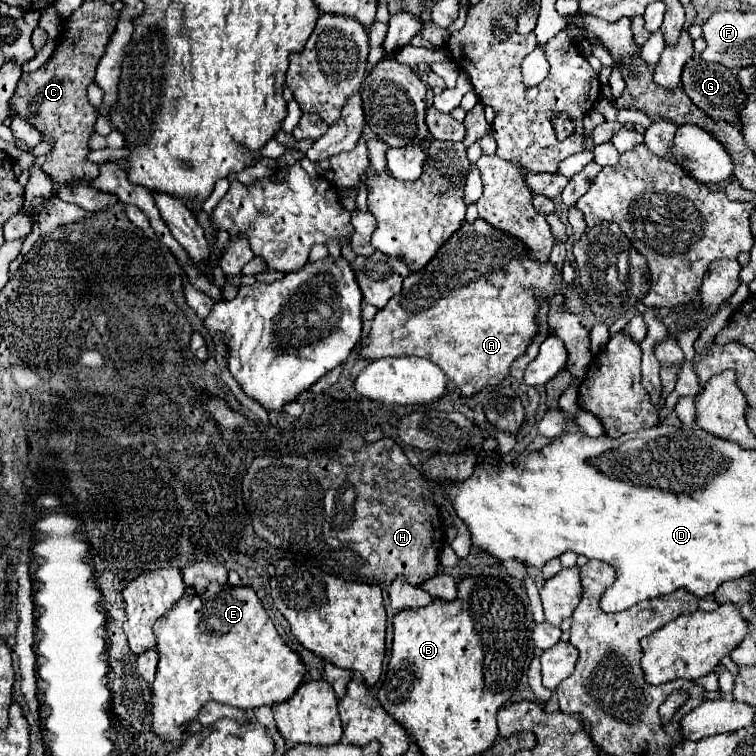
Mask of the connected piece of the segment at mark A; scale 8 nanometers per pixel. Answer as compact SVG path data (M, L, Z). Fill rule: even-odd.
M474 220L474 222L462 222L462 228L456 230L452 234L452 238L448 238L442 248L436 252L436 256L430 260L430 264L426 264L422 270L410 274L404 284L402 284L402 292L396 294L382 310L378 310L378 314L374 316L372 320L372 330L366 338L366 342L362 340L362 350L360 354L366 358L366 360L376 360L376 358L386 358L386 356L420 356L420 358L426 358L430 362L434 362L436 366L442 368L442 372L446 374L448 380L452 380L460 390L462 394L466 396L472 396L476 392L480 392L484 386L494 386L494 384L500 384L508 374L510 374L510 366L516 358L520 358L528 344L534 340L536 332L538 332L538 320L536 320L536 312L540 310L540 304L542 302L548 302L556 296L556 294L562 294L564 296L564 304L562 304L562 310L570 312L570 314L580 314L584 310L584 298L580 294L580 290L576 288L576 284L568 284L564 282L560 270L552 264L552 262L538 262L536 258L530 256L530 252L524 248L524 242L516 240L514 236L508 236L506 232L500 232L498 228L492 228L492 224L488 224L486 220Z

